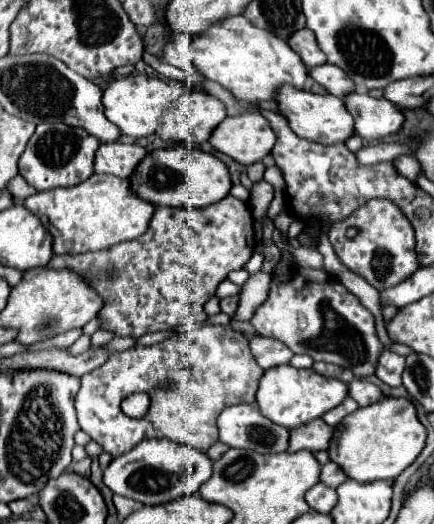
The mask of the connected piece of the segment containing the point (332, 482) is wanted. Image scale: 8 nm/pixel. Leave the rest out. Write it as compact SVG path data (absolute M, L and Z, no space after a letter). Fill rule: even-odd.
M329 461L327 465L321 467L321 483L325 483L327 487L337 489L345 479L347 479L347 475L339 469L339 465L335 465L335 463Z

